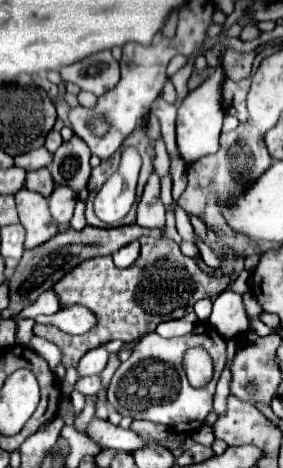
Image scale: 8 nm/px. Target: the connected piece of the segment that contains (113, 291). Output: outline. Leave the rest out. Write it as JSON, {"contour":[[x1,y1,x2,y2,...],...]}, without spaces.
{"contour":[[140,238,142,250,138,260,126,268,120,270,114,266,110,256,92,258,88,262,78,264,72,272,68,272,52,290,56,292,60,300,60,308,70,308,74,304,84,306,96,314,98,324,80,336,64,334,52,324,36,324,34,336,42,336,64,352,64,366,76,366,80,358,92,350,98,348,114,338,120,338,122,342,130,344,138,340,140,336,154,332,154,328,160,322,178,320,192,312,194,304,202,298,216,298,220,292,224,292,230,284,228,276,208,276,204,274,196,262,180,252,180,246,176,242,164,240,164,238]]}

